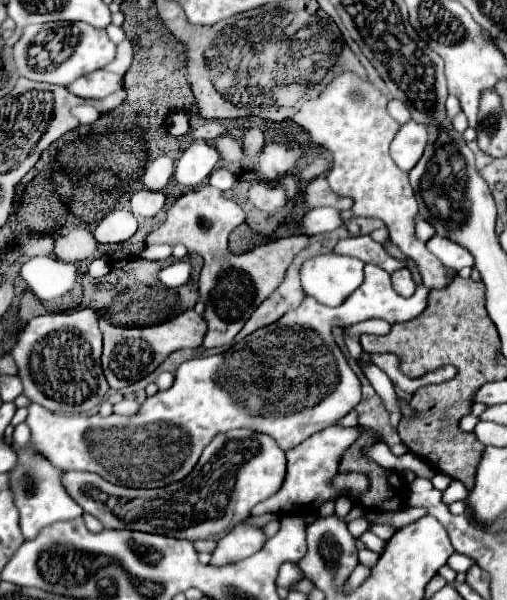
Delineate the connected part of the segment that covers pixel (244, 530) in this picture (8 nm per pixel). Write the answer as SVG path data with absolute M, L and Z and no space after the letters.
M237 525L217 541L217 547L211 553L209 565L221 567L221 565L231 565L241 559L247 559L249 555L257 553L265 541L267 539L259 527Z

